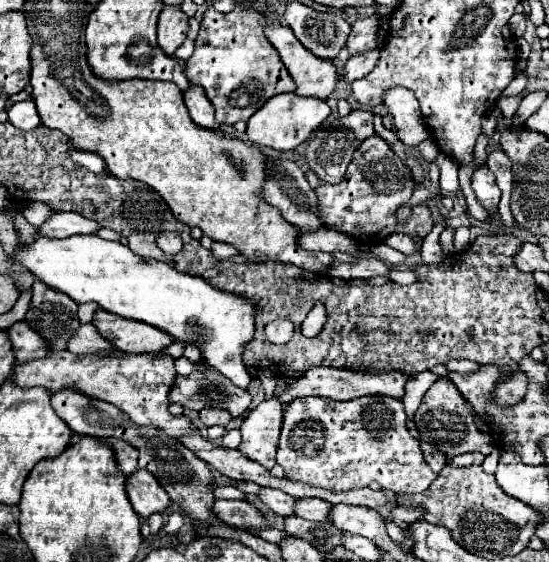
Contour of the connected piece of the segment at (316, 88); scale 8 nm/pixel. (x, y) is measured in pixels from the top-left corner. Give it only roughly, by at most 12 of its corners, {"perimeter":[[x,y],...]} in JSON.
{"perimeter":[[264,21],[296,93],[328,99],[338,81],[332,61],[318,59],[286,25]]}

